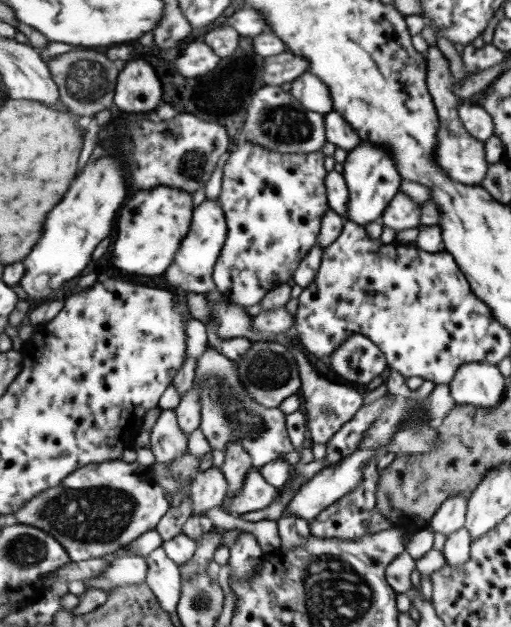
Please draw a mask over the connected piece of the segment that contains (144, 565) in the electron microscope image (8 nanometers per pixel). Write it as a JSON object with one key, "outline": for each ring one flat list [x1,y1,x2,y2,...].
{"outline":[[130,545,124,547,116,554,118,554,118,558,103,573,97,574,88,582,70,582,70,593,82,596,92,588,101,588,111,593,120,586,145,582,149,571,147,558,132,554]]}

